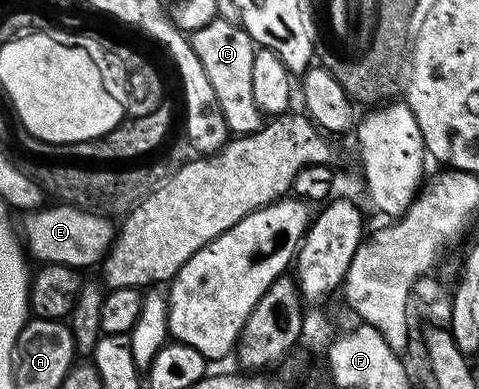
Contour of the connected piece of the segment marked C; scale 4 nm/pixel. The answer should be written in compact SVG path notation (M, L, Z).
M217 17L212 24L193 31L192 45L196 56L200 56L200 64L204 64L204 72L208 72L208 80L212 80L212 88L216 88L216 100L220 100L222 115L231 135L241 136L259 130L264 125L264 114L258 109L256 100L253 99L252 68L256 43L250 37L250 33L242 29L238 22L229 22Z

